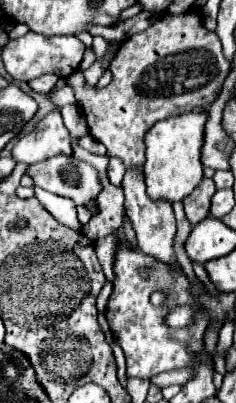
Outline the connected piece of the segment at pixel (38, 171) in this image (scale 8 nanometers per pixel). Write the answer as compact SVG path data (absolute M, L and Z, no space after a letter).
M62 154L38 164L28 166L26 176L34 180L34 186L44 188L52 194L72 198L76 204L84 204L94 200L102 190L96 170L72 158L64 158Z

